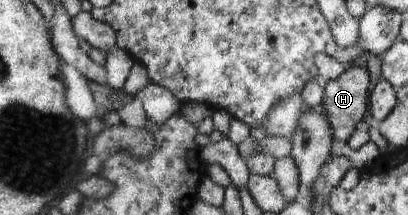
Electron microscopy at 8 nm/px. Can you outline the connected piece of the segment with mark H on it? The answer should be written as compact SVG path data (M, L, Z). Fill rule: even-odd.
M353 67L341 73L336 79L331 78L323 84L323 100L321 110L328 119L330 131L334 139L347 143L355 132L357 123L363 120L367 110L367 90L369 90L369 75L366 68Z

